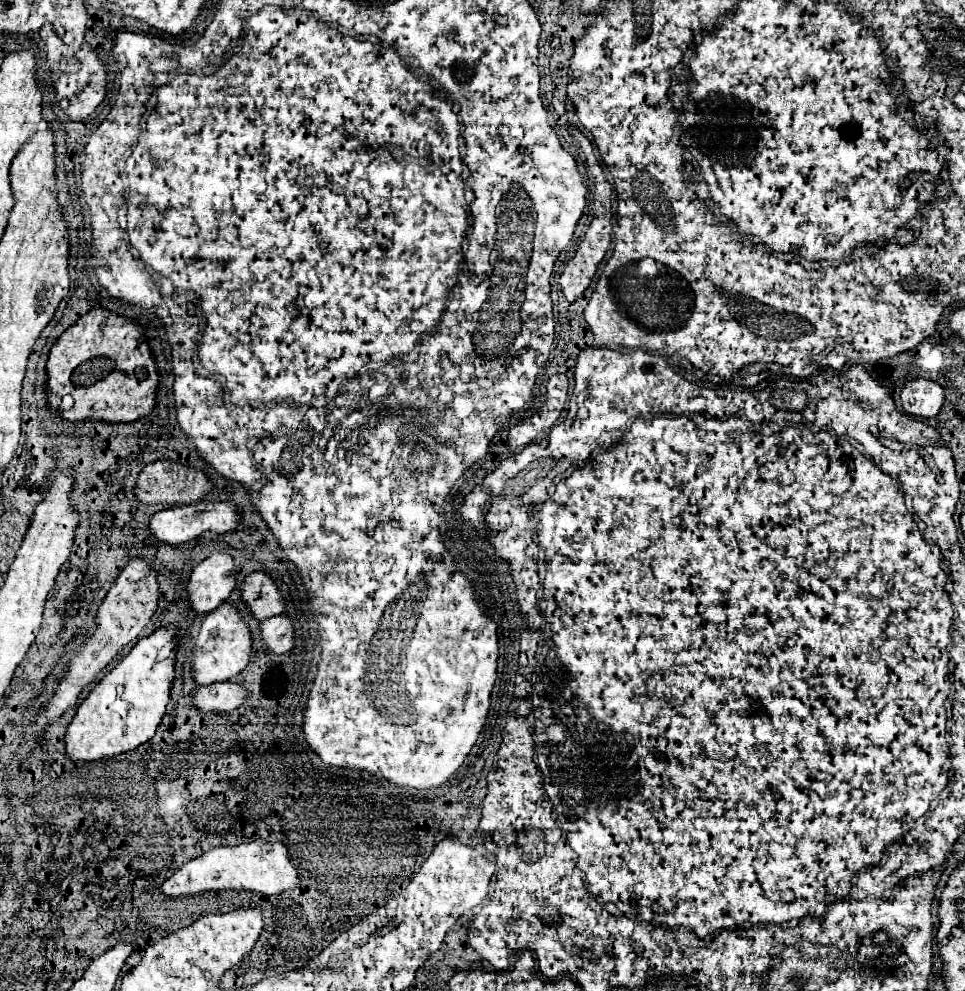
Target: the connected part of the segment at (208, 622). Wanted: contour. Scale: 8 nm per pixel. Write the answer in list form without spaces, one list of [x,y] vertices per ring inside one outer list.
[[[223,603],[205,617],[199,629],[199,637],[193,651],[193,677],[199,685],[229,681],[249,665],[251,653],[253,653],[253,641],[249,625],[243,621],[237,607],[233,607],[231,603]]]

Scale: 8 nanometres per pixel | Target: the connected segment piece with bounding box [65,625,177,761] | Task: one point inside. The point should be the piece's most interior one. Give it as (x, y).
(124, 710)

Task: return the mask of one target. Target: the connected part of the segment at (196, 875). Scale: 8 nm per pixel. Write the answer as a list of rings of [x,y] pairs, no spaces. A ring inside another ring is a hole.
[[[261,841],[243,843],[237,847],[215,847],[209,853],[185,863],[171,879],[161,887],[165,895],[195,895],[201,891],[219,889],[249,889],[261,895],[279,895],[301,885],[301,875],[297,865],[291,861],[289,849],[282,842],[274,842],[263,851]]]

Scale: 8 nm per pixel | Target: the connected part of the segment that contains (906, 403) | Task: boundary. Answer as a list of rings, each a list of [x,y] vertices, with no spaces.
[[[913,379],[901,391],[903,411],[919,419],[935,417],[941,411],[943,401],[945,401],[943,387],[931,379]]]

